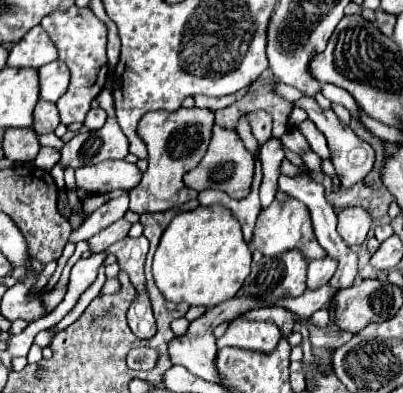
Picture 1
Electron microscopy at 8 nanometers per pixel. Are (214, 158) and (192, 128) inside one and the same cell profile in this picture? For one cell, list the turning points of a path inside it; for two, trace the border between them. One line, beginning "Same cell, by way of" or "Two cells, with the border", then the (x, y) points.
Two cells, with the border (199, 193), (197, 190), (188, 188), (184, 184), (183, 177), (202, 161), (204, 154), (207, 152), (212, 128), (215, 123)

